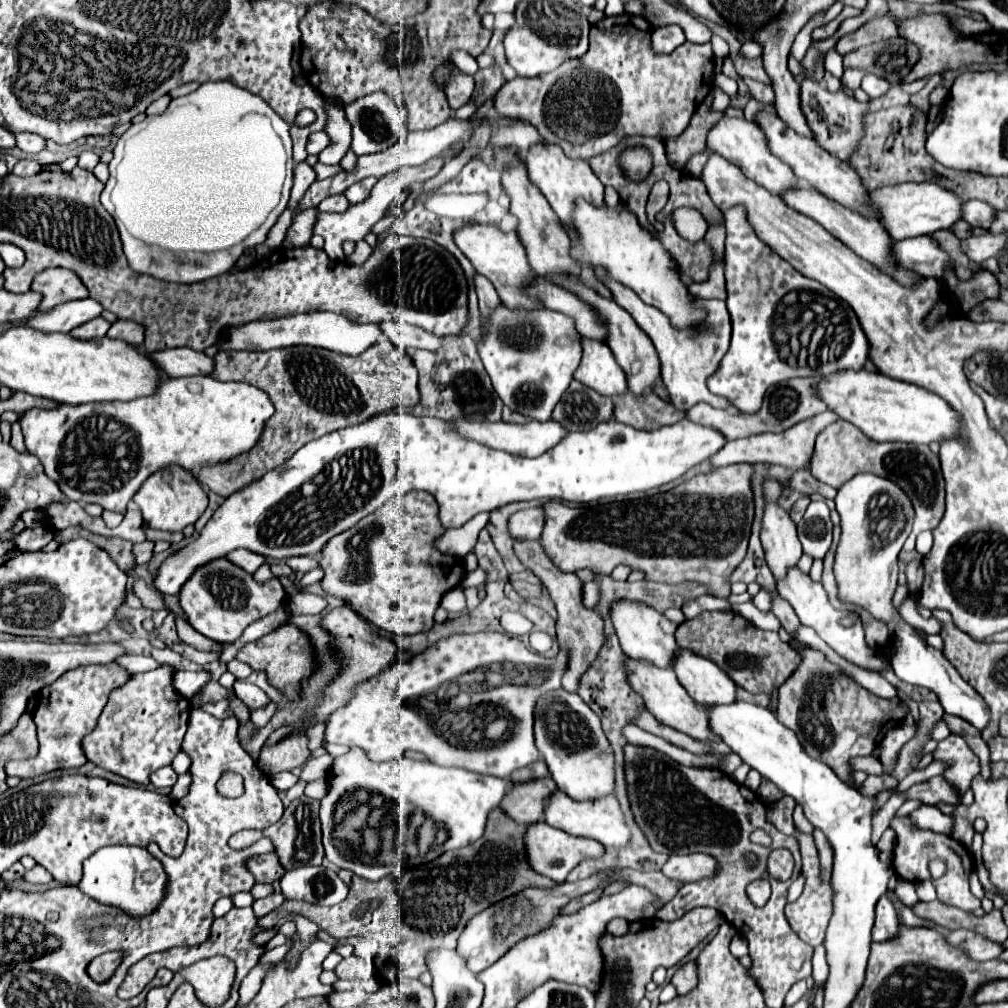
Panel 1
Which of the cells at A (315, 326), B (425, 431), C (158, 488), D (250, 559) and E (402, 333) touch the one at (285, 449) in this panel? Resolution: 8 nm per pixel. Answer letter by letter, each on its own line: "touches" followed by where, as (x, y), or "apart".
A: touches (306, 345)
B: touches (310, 441)
C: touches (201, 483)
D: apart
E: touches (393, 343)

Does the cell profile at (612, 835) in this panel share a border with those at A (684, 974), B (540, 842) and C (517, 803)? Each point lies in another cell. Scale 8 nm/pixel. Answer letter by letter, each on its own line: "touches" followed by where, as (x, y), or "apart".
A: apart
B: touches (572, 834)
C: touches (545, 804)

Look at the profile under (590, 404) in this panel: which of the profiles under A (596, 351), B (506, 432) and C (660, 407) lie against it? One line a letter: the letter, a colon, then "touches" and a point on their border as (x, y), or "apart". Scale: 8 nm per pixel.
A: touches (593, 389)
B: touches (561, 424)
C: touches (613, 409)

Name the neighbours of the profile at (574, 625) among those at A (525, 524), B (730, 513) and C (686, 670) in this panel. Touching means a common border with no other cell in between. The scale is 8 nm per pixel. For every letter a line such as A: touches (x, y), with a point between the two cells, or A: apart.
A: touches (527, 539)
B: touches (552, 560)
C: apart

